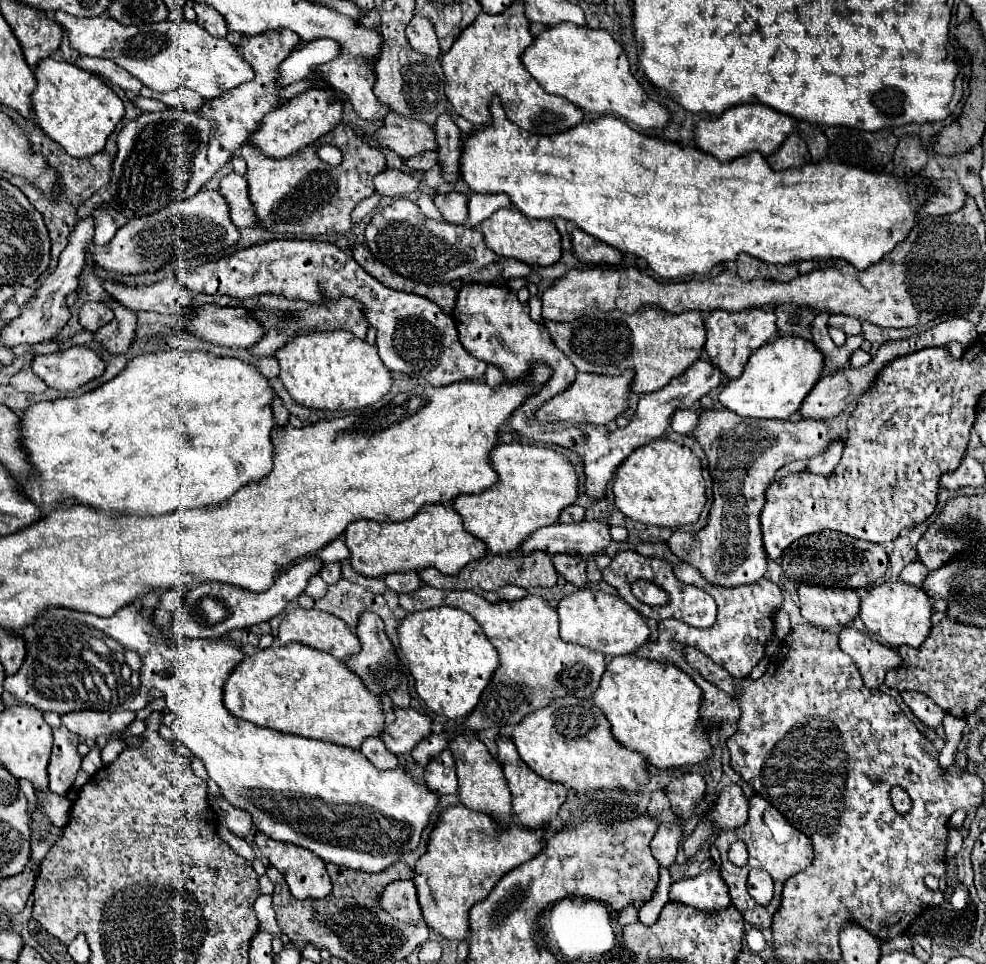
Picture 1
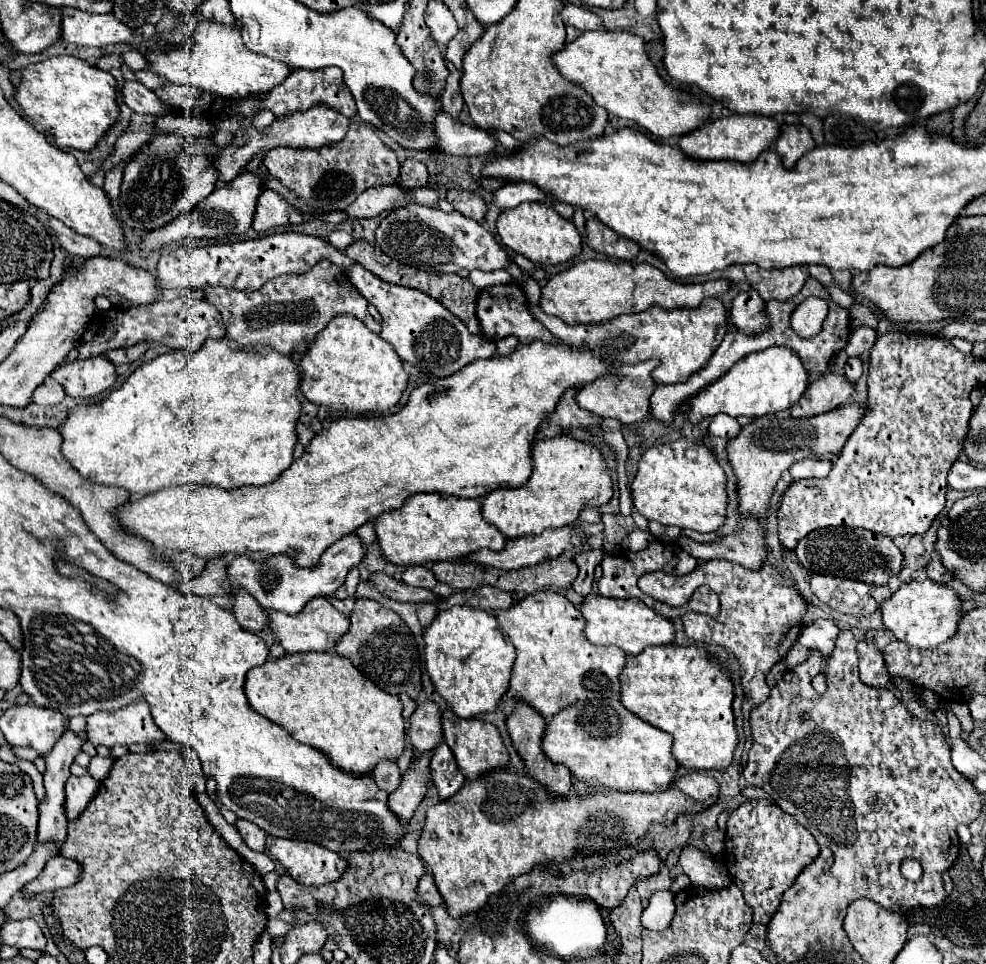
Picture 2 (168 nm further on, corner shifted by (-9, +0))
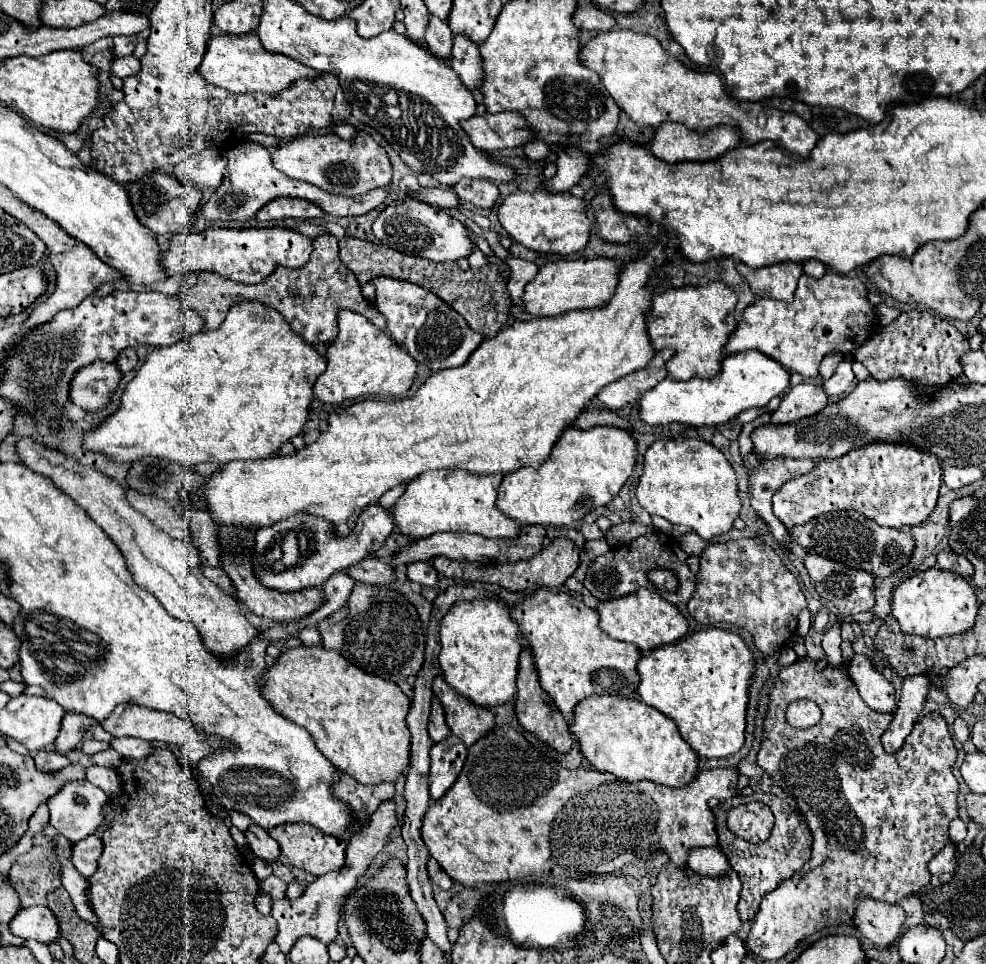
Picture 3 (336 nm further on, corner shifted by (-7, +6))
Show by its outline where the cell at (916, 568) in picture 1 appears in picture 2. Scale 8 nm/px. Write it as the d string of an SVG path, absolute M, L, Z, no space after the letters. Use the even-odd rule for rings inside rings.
M934 557L928 565L926 565L926 573L928 573L928 579L932 579L932 581L936 581L936 583L950 583L952 581L952 577L948 575L948 571L944 569L944 565L942 565L942 561L938 559L938 557Z

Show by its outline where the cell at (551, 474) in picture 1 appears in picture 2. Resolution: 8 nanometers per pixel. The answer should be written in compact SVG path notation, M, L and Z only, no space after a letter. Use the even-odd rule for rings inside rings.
M570 437L538 439L532 443L532 465L528 483L514 489L496 489L482 499L482 517L506 539L542 533L548 527L572 525L584 507L598 507L612 499L610 471L598 449L590 443Z

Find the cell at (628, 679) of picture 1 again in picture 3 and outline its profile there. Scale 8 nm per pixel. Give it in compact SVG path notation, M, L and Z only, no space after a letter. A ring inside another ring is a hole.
M718 627L694 631L676 645L646 651L638 663L638 673L640 699L674 719L682 737L702 759L722 759L742 749L754 655L738 633Z

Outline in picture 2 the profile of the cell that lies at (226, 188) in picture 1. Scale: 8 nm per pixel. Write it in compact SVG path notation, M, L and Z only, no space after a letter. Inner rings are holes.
M264 189L262 195L258 197L258 207L254 213L254 223L252 227L260 233L280 227L280 225L294 225L302 223L304 215L296 211L288 201L284 201L276 191Z

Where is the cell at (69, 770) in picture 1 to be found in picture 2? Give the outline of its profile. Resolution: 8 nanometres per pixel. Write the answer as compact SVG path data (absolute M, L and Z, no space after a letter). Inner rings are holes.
M70 775L66 781L66 815L70 819L76 819L86 805L94 799L98 789L98 783L94 783L92 777L76 777Z

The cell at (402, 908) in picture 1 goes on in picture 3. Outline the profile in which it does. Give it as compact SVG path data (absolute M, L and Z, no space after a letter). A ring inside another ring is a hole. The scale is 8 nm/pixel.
M434 857L428 859L428 873L430 873L430 881L442 889L450 889L454 885L454 881L448 877L448 873L444 873L444 869L440 869Z

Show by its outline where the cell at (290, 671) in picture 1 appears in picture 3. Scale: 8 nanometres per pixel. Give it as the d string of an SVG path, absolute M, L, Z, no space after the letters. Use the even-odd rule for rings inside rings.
M294 647L284 651L274 667L266 671L266 683L262 689L264 697L276 707L278 713L302 725L316 741L322 755L340 771L348 773L362 785L384 783L404 775L408 771L410 753L410 733L406 725L406 715L410 711L410 699L400 691L396 683L384 681L376 675L368 675L356 665L348 663L340 653L318 647Z

